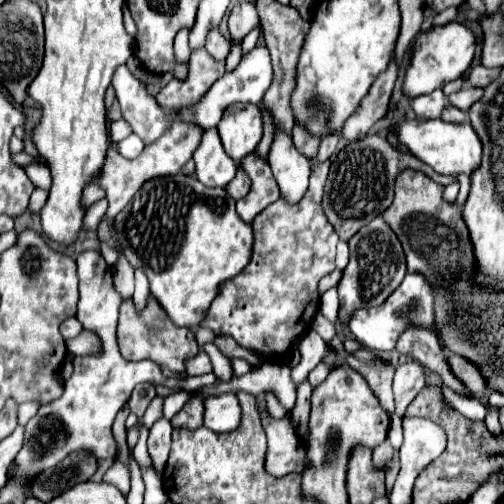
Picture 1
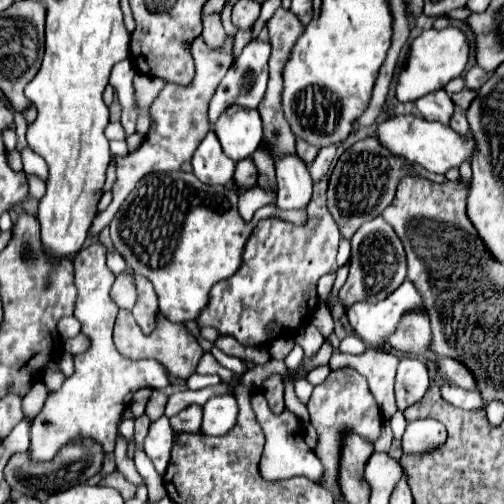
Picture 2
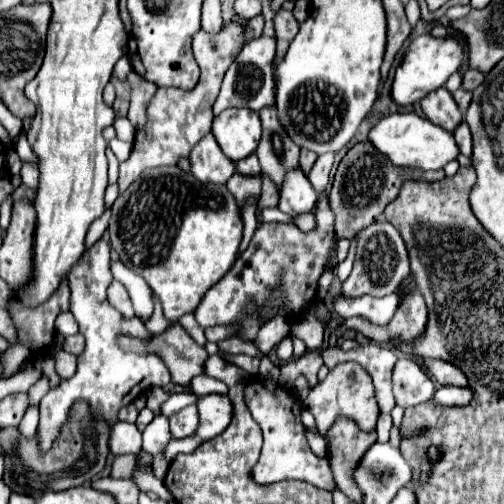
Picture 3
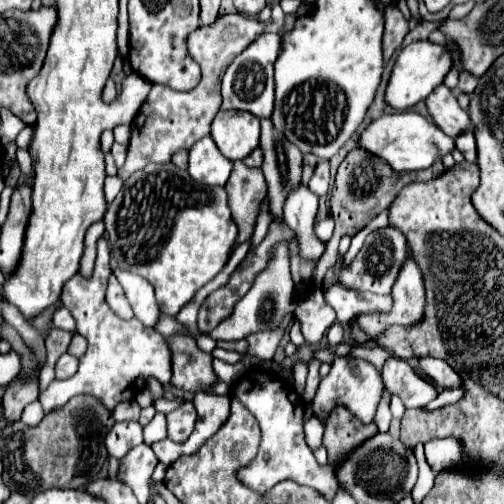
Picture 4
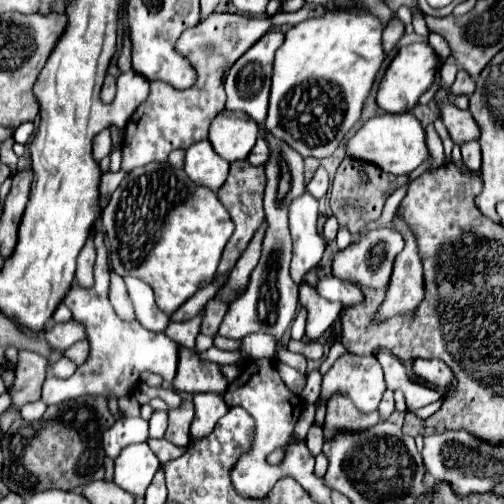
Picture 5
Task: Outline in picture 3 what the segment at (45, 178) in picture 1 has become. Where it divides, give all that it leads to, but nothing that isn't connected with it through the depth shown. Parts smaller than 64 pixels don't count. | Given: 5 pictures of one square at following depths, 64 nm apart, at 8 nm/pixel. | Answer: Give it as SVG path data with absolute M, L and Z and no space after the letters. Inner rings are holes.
M22 132L20 134L20 138L16 140L16 152L18 152L18 156L22 158L22 160L28 160L28 162L34 162L34 164L38 164L38 160L36 160L36 156L32 154L32 148L30 148L30 144L28 144L28 140L26 140L26 132Z

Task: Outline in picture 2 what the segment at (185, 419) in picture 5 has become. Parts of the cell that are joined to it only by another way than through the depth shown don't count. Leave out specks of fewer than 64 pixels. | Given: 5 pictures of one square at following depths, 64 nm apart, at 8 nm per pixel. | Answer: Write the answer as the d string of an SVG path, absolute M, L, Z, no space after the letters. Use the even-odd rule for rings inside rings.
M192 404L184 412L178 412L176 416L170 418L172 430L176 434L180 432L200 432L200 422L202 422L202 408Z

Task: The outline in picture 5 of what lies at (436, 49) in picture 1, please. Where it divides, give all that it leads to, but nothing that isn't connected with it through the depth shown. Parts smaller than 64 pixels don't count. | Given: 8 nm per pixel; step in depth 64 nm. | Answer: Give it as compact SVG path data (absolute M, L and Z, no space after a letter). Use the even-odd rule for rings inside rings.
M410 44L410 46L400 48L400 52L392 58L390 66L386 68L386 72L378 84L376 104L382 110L392 112L392 114L410 112L414 108L414 104L418 102L418 98L432 86L436 68L438 68L438 56L428 44Z

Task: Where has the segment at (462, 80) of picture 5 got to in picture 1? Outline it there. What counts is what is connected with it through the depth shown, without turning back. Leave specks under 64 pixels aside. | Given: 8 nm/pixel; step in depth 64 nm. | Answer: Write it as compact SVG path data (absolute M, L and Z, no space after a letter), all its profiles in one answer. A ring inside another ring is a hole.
M474 66L470 70L468 76L468 84L476 86L476 88L484 88L488 86L492 80L496 80L500 76L500 68L484 68L484 66Z

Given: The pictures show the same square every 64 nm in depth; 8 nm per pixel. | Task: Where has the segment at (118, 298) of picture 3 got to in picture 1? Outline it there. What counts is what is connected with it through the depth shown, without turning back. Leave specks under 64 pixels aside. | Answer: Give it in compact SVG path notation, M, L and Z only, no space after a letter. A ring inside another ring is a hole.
M120 256L118 264L114 266L114 288L122 300L130 300L134 294L134 268L124 256Z

